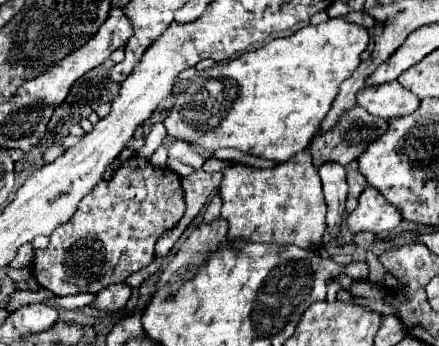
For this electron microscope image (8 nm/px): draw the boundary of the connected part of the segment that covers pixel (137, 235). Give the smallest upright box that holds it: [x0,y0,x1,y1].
[31,158,185,296]

